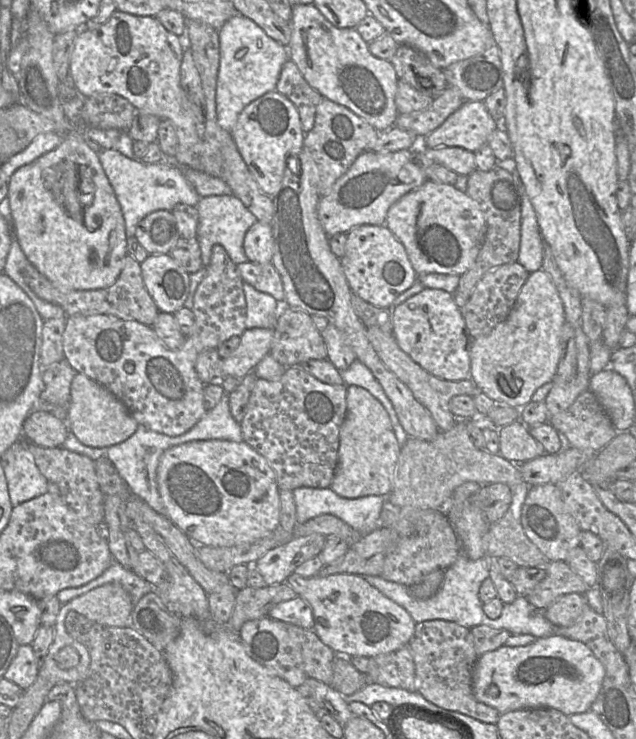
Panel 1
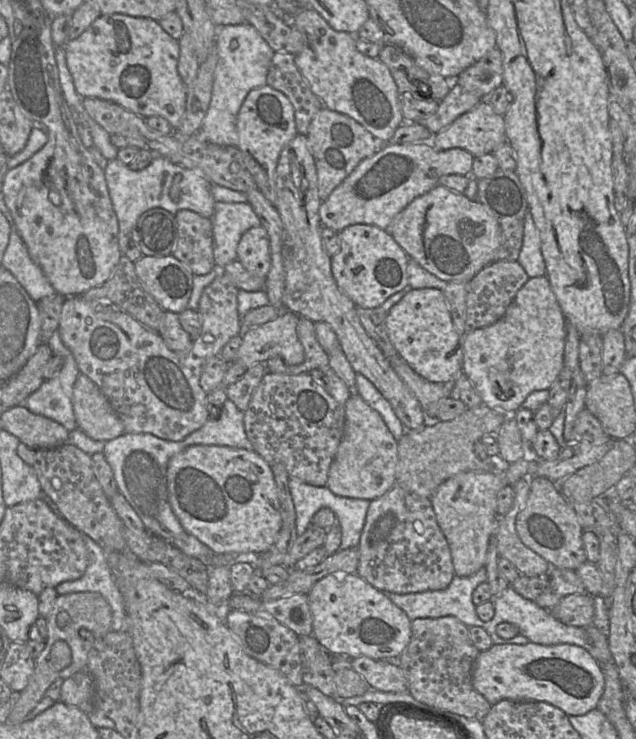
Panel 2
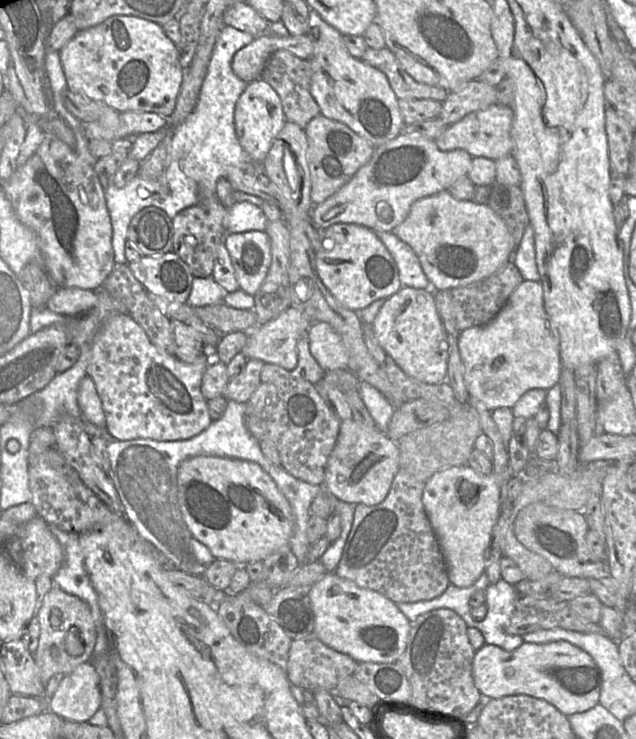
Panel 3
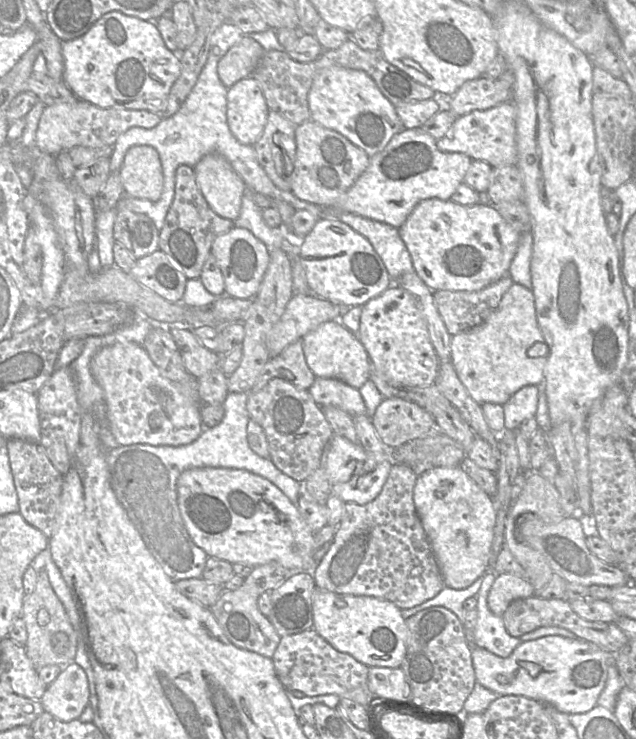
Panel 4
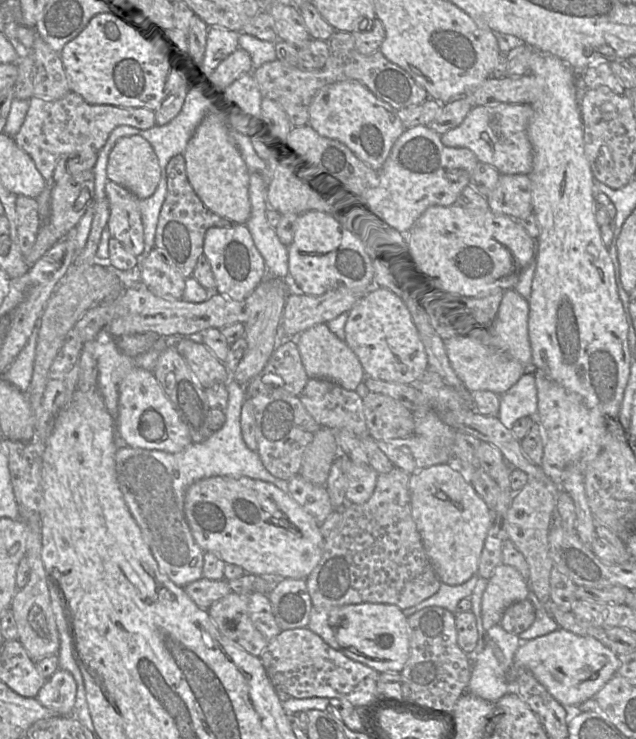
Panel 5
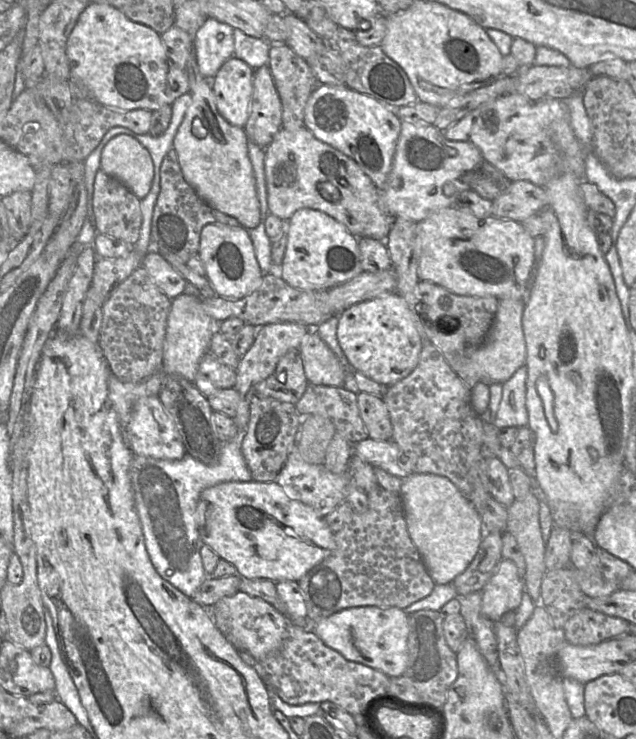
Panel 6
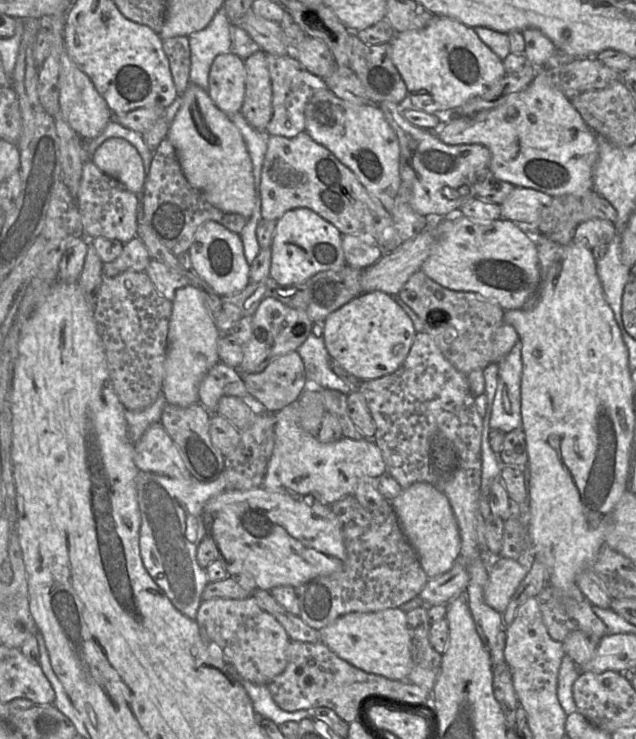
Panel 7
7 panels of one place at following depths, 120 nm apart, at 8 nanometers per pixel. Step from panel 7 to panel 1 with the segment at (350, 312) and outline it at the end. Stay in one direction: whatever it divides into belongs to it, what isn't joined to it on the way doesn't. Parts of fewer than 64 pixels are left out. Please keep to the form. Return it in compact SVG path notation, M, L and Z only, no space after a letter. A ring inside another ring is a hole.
M424 288L393 311L393 336L400 349L431 375L448 381L470 379L470 348L474 338L466 328L453 294Z

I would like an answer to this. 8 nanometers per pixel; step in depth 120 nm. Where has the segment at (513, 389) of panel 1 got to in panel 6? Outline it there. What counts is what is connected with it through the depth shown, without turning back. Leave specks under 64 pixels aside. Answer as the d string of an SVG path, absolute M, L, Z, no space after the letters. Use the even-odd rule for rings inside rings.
M499 299L492 325L481 346L472 354L460 370L461 380L471 389L476 383L488 386L503 384L526 363L526 343L522 329L524 310L522 299Z

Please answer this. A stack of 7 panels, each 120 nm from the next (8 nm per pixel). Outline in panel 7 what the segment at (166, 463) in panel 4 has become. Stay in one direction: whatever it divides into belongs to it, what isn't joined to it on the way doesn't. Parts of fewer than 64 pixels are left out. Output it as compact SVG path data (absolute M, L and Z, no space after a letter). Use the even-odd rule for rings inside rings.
M139 471L136 477L137 502L140 512L139 549L142 563L157 586L173 606L190 619L197 616L202 593L209 583L205 569L197 562L199 543L207 535L202 520L204 505L226 490L224 472L209 483L192 477L170 478Z

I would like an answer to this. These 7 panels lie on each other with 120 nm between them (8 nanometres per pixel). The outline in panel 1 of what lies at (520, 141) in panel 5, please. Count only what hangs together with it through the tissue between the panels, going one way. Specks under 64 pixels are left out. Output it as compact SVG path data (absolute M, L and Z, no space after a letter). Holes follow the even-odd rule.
M465 101L438 128L425 138L425 147L462 147L476 152L487 144L491 134L501 125L489 113L484 101Z

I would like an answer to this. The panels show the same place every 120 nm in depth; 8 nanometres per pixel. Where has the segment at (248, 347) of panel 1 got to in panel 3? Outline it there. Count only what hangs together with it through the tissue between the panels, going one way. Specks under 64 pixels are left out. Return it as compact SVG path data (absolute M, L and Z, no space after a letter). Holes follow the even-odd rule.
M289 306L286 310L276 316L274 319L268 321L263 325L258 325L253 328L251 331L243 331L248 332L247 342L245 346L242 348L241 353L247 359L258 359L263 361L264 363L272 363L276 364L286 370L292 370L297 365L297 350L296 344L301 335L307 333L308 328L311 325L311 321L309 318L302 313L299 309Z

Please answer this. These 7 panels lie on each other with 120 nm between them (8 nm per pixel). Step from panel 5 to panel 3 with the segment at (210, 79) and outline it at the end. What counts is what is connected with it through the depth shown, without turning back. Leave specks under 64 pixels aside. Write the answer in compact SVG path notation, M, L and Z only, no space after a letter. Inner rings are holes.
M268 34L255 36L252 42L234 54L231 62L234 74L247 83L259 79L274 51Z

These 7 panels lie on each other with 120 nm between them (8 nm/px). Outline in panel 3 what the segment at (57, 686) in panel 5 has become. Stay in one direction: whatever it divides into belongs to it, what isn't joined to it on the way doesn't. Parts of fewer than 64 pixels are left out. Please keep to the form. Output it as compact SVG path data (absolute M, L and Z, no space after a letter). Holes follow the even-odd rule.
M85 662L70 674L63 676L57 690L48 699L47 710L60 718L72 722L87 722L101 707L99 676L91 662Z

